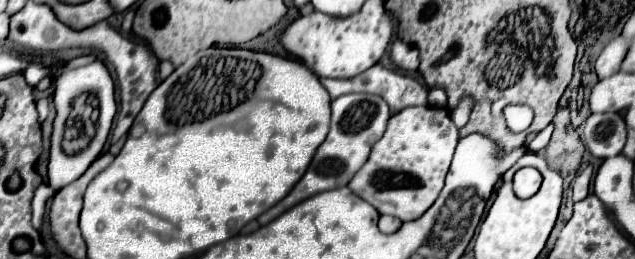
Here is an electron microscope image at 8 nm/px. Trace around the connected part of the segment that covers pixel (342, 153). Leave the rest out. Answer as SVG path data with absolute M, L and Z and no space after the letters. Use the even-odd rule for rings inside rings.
M345 94L345 96L339 96L337 100L333 100L331 102L331 132L327 134L325 142L319 146L313 162L309 164L309 170L279 204L275 204L273 208L269 208L267 212L263 212L259 216L259 222L261 224L271 222L273 218L281 216L291 206L307 200L309 196L347 186L347 182L353 178L353 174L365 164L365 160L371 152L371 146L383 136L387 118L389 118L387 114L391 116L391 112L387 112L385 100L375 94Z

